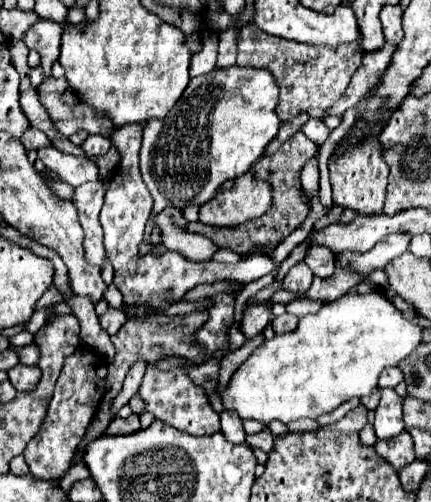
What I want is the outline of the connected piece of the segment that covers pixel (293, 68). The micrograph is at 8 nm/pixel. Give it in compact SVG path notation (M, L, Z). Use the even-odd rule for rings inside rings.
M245 24L239 32L237 66L255 66L273 72L281 88L277 114L283 122L293 120L303 110L309 110L309 116L313 118L323 118L325 110L343 96L349 78L361 64L361 58L363 58L361 48L353 44L341 44L333 48L283 40L279 36L269 36L267 32L265 34L259 32L255 24Z

